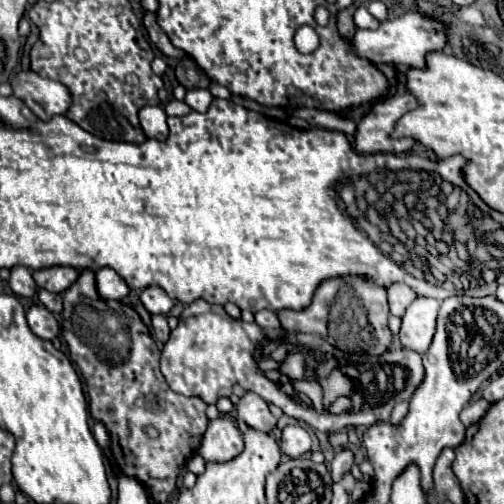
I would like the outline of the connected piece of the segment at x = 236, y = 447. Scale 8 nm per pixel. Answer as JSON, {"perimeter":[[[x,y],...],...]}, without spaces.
{"perimeter":[[[218,417],[208,423],[198,453],[204,457],[204,461],[222,463],[240,455],[242,449],[244,449],[244,441],[238,427],[228,417]]]}

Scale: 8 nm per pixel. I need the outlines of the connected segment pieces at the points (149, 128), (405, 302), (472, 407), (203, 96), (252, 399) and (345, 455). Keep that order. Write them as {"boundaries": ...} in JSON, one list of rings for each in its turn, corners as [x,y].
{"boundaries":[[[[146,105],[140,109],[138,113],[140,117],[140,125],[146,133],[148,139],[158,139],[164,141],[168,137],[168,125],[166,125],[166,113],[162,107],[152,107]]],[[[392,283],[388,287],[388,303],[390,303],[390,313],[402,317],[404,309],[414,301],[416,293],[406,285],[406,283]]],[[[480,399],[480,401],[476,401],[476,403],[470,403],[470,405],[466,405],[464,411],[460,413],[460,421],[462,421],[466,427],[470,427],[472,423],[480,421],[488,409],[490,409],[490,403],[488,403],[486,399]]],[[[190,89],[188,93],[186,93],[186,103],[194,109],[194,111],[198,111],[198,113],[206,113],[208,111],[208,107],[210,107],[210,103],[212,103],[212,93],[208,91],[208,89]]],[[[252,391],[240,397],[236,411],[238,411],[238,419],[244,421],[248,427],[254,427],[258,431],[272,431],[276,427],[276,417],[268,411],[266,401]]],[[[350,449],[338,451],[332,459],[332,479],[338,481],[346,471],[350,471],[352,463],[354,463],[354,453]]]]}

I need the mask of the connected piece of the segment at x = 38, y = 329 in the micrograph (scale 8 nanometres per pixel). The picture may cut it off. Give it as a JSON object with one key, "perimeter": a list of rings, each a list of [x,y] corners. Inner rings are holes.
{"perimeter":[[[32,305],[26,313],[26,319],[28,319],[32,333],[36,333],[40,339],[52,341],[60,331],[56,317],[48,309],[44,309],[44,305]]]}

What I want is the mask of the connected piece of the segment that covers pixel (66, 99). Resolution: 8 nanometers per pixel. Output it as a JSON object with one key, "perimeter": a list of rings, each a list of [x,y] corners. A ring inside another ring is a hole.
{"perimeter":[[[20,71],[10,85],[14,97],[22,99],[42,121],[50,121],[54,115],[64,115],[72,105],[72,95],[60,81],[40,77],[34,71]]]}

